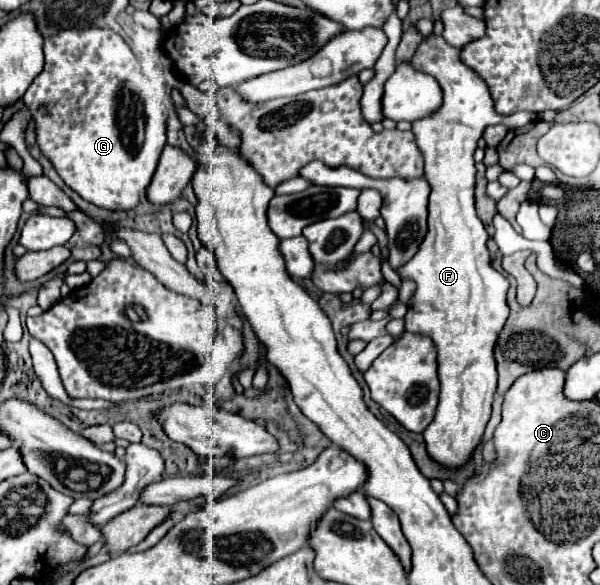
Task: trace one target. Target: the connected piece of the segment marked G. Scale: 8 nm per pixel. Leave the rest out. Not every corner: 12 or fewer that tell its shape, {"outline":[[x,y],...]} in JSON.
{"outline":[[60,30],[22,96],[84,200],[132,210],[164,92],[112,30]]}

